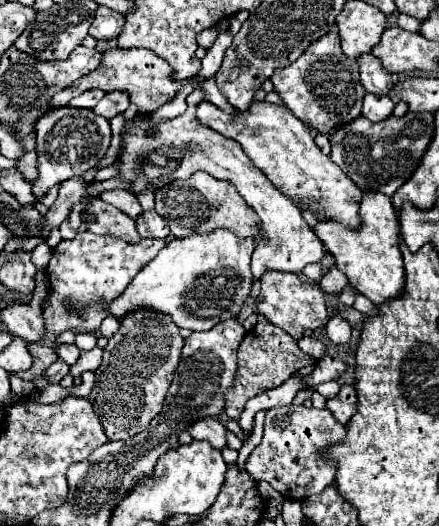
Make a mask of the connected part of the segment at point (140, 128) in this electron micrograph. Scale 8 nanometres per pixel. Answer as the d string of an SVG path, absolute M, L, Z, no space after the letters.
M199 87L186 99L188 108L182 116L174 120L166 120L158 124L158 132L150 138L146 138L146 132L150 128L148 116L138 120L132 118L124 124L122 138L124 138L124 154L122 154L122 172L120 178L132 180L134 194L142 190L158 190L164 184L170 184L174 180L190 178L196 170L204 170L212 174L214 178L228 180L236 184L236 190L242 194L248 206L254 208L254 212L260 218L260 234L262 240L256 244L256 250L252 254L252 276L254 280L260 280L266 270L286 270L286 272L302 272L306 264L320 262L328 250L322 244L322 240L314 234L314 230L308 226L308 222L302 218L302 212L296 208L294 200L286 194L282 194L268 178L258 170L248 154L238 146L238 142L224 138L222 134L198 124L195 108L204 97L204 91Z

